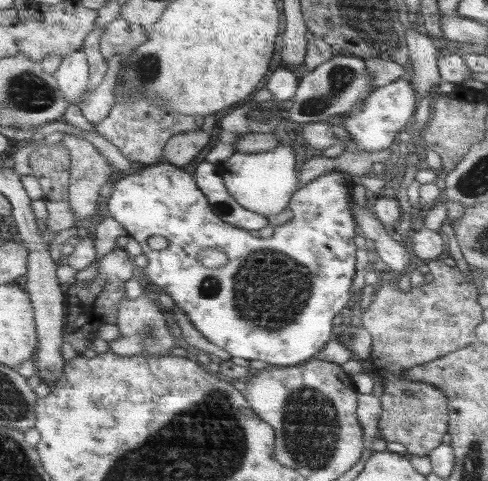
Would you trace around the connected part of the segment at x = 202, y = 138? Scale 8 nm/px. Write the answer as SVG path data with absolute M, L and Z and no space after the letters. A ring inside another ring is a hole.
M201 129L176 134L164 146L163 157L165 162L182 168L190 164L202 152L202 148L208 146L208 142L210 142L210 133L202 132Z

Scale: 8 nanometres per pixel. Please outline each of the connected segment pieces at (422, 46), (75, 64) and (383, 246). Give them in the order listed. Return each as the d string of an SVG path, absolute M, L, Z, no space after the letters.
M416 28L406 29L407 44L411 50L412 71L407 76L414 83L420 100L428 95L434 86L442 82L438 70L439 54L432 37L421 34Z
M83 48L68 53L58 65L54 75L59 81L60 90L68 98L68 103L76 104L78 97L88 88L91 78L90 68Z
M354 206L355 220L360 225L361 235L368 240L378 253L378 259L383 260L383 265L393 273L406 270L410 254L402 244L398 244L398 238L393 230L386 227L374 214L371 207Z

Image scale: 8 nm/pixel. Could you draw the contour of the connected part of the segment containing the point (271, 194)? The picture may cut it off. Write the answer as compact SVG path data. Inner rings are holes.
M279 145L274 150L254 153L233 153L226 162L218 166L228 192L244 205L246 209L266 216L278 214L289 207L294 188L296 188L296 170L294 154L290 147Z

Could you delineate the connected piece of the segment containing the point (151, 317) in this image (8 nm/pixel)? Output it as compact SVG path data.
M143 294L134 300L130 300L127 296L120 300L116 326L120 331L120 337L109 342L109 351L122 357L130 358L130 356L138 356L138 354L148 354L148 356L158 358L158 356L170 356L170 352L176 348L176 340L166 326L164 314L148 296Z

